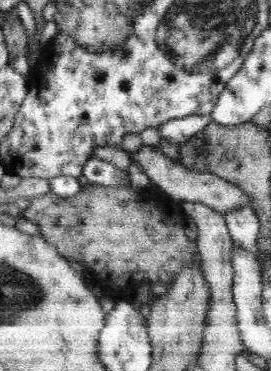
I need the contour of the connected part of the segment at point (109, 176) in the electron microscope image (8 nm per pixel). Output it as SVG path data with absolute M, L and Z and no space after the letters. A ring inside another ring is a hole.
M94 156L87 160L82 168L82 175L92 187L97 185L98 188L132 188L122 172L123 170L117 169L107 160Z

